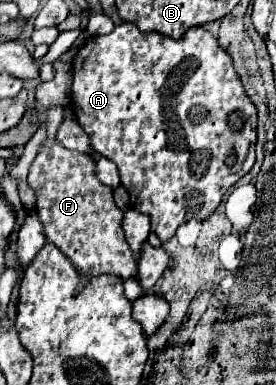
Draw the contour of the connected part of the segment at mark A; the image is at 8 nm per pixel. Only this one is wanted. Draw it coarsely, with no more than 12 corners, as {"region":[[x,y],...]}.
{"region":[[133,22],[71,106],[159,240],[255,164],[257,108],[203,28]]}

